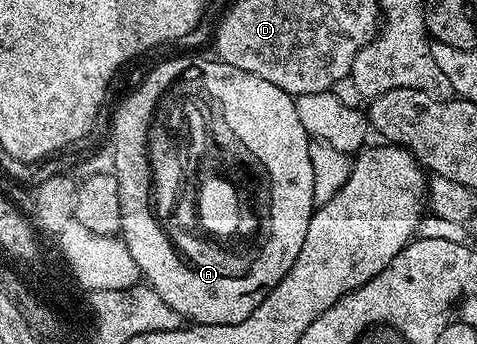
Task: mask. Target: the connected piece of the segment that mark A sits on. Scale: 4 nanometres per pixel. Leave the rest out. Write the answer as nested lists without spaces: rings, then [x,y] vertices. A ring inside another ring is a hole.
[[[168,58],[164,64],[157,65],[120,102],[119,109],[115,112],[115,125],[112,126],[111,132],[115,135],[115,142],[113,142],[115,160],[113,175],[117,178],[117,190],[121,200],[121,226],[119,232],[125,246],[129,248],[129,254],[133,256],[133,262],[137,262],[142,279],[153,290],[157,290],[157,294],[161,294],[162,301],[171,306],[173,310],[177,310],[177,314],[181,314],[188,321],[196,324],[236,324],[237,322],[245,322],[245,318],[249,318],[249,314],[253,314],[253,310],[257,310],[257,306],[261,306],[261,302],[265,297],[277,287],[281,282],[281,278],[285,278],[285,274],[289,274],[293,262],[297,262],[297,254],[301,254],[301,246],[305,242],[305,230],[309,230],[311,214],[317,207],[313,198],[313,162],[309,162],[309,146],[312,141],[308,137],[305,126],[301,126],[301,118],[297,118],[295,101],[288,92],[281,90],[273,82],[265,82],[265,78],[257,78],[257,74],[237,70],[233,66],[224,64],[218,58],[208,58],[207,72],[211,72],[211,88],[215,88],[215,96],[219,96],[219,100],[223,100],[223,112],[227,112],[227,120],[231,120],[231,128],[235,128],[235,132],[239,132],[239,136],[243,136],[243,140],[247,140],[247,144],[198,144],[198,142],[186,138],[172,139],[163,148],[150,153],[150,164],[147,161],[149,150],[143,145],[143,132],[147,132],[147,112],[151,112],[151,100],[155,100],[155,96],[159,96],[159,88],[163,88],[163,84],[167,84],[167,76],[175,76],[175,72],[179,72],[179,68],[183,68],[183,64],[178,64],[174,58]],[[202,172],[207,176],[227,176],[227,196],[199,196],[199,192],[195,187],[199,184],[199,175]],[[151,180],[155,183],[156,188],[155,212],[151,209]]]

